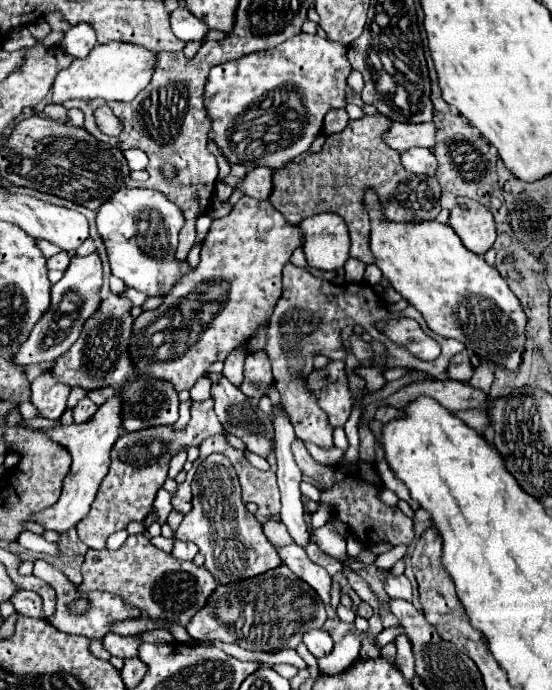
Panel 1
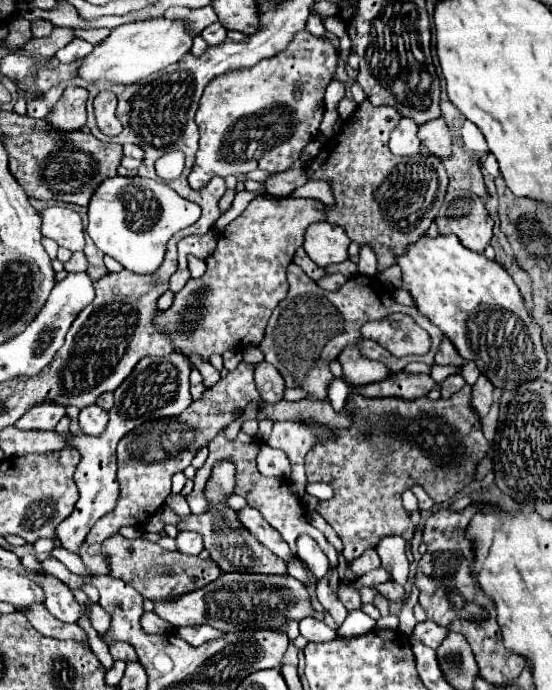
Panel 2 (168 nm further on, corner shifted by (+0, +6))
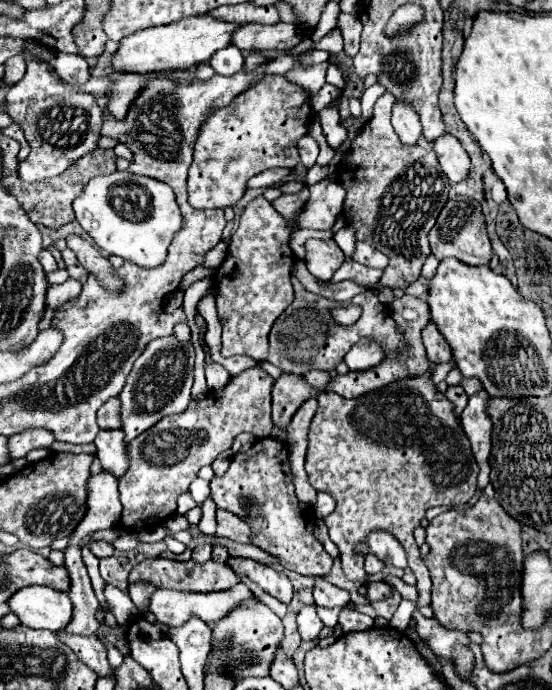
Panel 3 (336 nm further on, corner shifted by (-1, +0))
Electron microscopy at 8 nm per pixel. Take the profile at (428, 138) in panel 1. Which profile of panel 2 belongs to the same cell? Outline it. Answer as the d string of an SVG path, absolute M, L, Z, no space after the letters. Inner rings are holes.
M443 118L421 124L417 134L419 134L419 140L429 148L431 154L439 158L447 158L451 154L451 134Z

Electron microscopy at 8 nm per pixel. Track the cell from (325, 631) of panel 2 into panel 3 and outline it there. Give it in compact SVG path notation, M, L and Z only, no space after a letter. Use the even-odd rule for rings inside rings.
M304 606L298 612L298 634L302 636L302 640L316 640L318 632L322 630L322 620L316 614L316 606Z

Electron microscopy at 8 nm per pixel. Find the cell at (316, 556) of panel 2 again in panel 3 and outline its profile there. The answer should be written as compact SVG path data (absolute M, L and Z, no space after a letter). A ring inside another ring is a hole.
M316 578L314 600L316 600L316 606L322 606L322 608L344 606L344 604L350 602L346 590L340 590L340 588L332 586L330 582L326 582L326 580L322 580L322 578Z

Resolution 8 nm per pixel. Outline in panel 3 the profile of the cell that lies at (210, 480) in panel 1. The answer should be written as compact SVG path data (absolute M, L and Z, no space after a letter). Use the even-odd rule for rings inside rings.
M228 558L228 564L234 568L238 576L248 576L252 582L256 582L264 592L274 596L276 600L290 604L292 600L292 582L286 574L276 572L268 566L262 566L250 558Z

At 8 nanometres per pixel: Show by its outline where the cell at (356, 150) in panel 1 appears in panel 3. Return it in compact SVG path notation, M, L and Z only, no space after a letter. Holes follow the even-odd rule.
M390 92L378 98L372 120L368 120L338 164L338 180L346 188L344 220L356 228L356 240L368 242L390 260L380 284L406 288L420 278L422 264L430 254L428 232L448 200L450 182L432 150L400 144L390 124L394 100Z

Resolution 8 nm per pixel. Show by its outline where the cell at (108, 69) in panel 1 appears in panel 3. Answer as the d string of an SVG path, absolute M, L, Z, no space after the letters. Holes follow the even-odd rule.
M190 16L174 24L152 26L138 30L120 40L120 48L112 58L116 72L166 72L166 70L188 70L202 62L208 62L214 52L232 44L232 32L240 24L216 20L212 16Z

